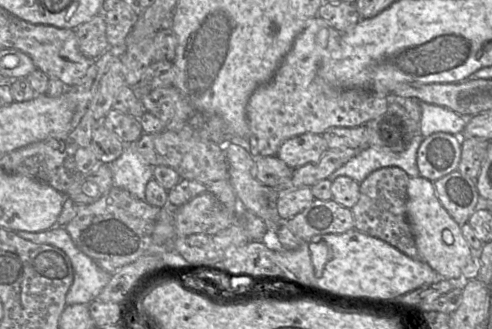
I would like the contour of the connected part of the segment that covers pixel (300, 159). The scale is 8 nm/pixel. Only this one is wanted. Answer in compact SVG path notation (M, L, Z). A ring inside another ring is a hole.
M305 133L286 140L276 156L290 168L297 169L318 162L327 149L322 135Z

